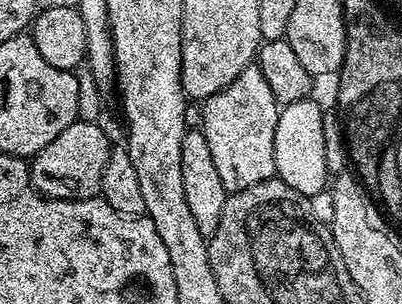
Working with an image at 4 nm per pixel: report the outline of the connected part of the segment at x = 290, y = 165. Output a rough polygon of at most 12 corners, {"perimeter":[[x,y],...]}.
{"perimeter":[[311,97],[283,107],[275,177],[325,193],[324,115]]}

